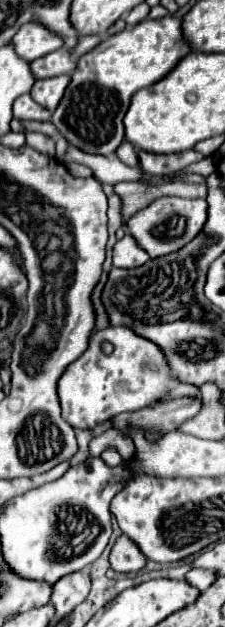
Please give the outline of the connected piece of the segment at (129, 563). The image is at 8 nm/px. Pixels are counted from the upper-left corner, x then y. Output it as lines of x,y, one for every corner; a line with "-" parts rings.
127,535
117,537
109,553
111,569
119,573
135,573
145,565
145,561
147,559
143,557
143,553
135,547
135,543
131,543
131,539
127,539

